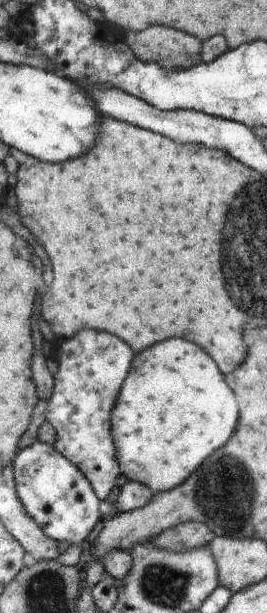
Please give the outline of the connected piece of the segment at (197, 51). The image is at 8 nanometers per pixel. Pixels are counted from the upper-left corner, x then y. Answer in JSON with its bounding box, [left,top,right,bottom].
[125,25,203,71]

